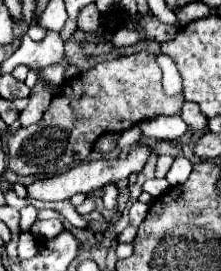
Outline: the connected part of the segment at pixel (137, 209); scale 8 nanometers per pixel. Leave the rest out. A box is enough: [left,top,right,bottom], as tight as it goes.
[128,204,148,226]

